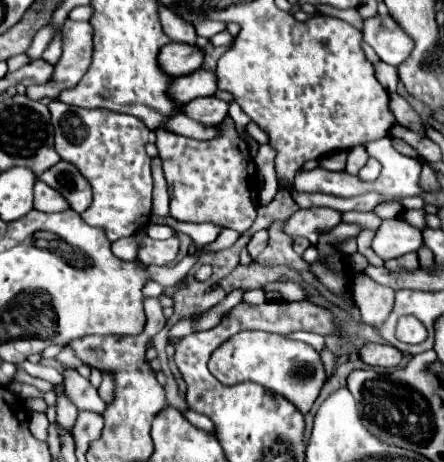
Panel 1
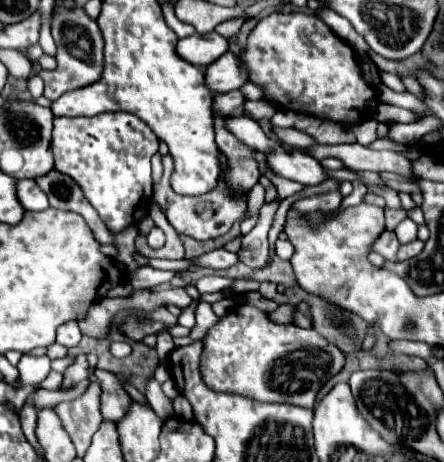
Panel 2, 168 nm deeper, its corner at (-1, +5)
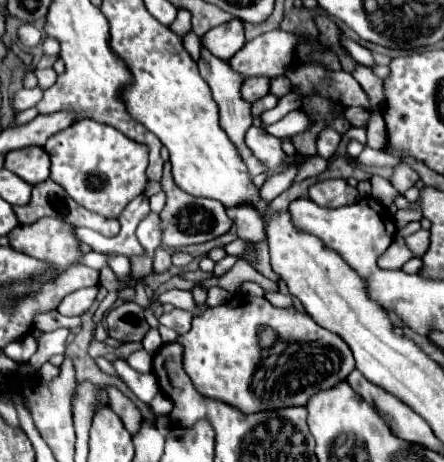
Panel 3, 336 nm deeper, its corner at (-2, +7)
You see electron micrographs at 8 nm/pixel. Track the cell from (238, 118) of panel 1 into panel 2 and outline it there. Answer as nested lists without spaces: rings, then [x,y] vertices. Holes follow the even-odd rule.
[[[247,100],[244,105],[244,111],[249,113],[256,121],[263,118],[271,119],[277,110],[278,109],[275,108],[275,106],[271,106],[271,104],[268,104],[268,102],[265,102],[264,100]]]

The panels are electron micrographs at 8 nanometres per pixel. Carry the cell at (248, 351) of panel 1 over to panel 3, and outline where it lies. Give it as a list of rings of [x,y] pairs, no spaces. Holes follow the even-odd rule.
[[[236,294],[228,302],[208,308],[192,320],[192,328],[180,334],[176,342],[184,348],[182,364],[194,388],[202,396],[230,404],[244,414],[304,406],[312,394],[340,384],[354,370],[352,350],[338,334],[324,330],[306,312],[298,312],[294,306],[272,306],[264,296]]]

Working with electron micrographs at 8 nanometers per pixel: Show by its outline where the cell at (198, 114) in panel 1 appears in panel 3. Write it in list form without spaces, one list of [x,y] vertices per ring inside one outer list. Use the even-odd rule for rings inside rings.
[[[256,76],[256,78],[246,80],[246,84],[242,86],[242,98],[250,100],[250,102],[256,102],[258,98],[266,96],[268,90],[270,90],[270,78]]]

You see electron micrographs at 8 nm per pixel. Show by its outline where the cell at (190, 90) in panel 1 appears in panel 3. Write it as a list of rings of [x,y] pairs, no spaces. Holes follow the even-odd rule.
[[[272,30],[246,42],[246,46],[234,54],[230,66],[236,72],[242,72],[246,78],[250,76],[276,78],[280,74],[286,74],[286,70],[292,66],[296,46],[298,36],[294,32]]]

